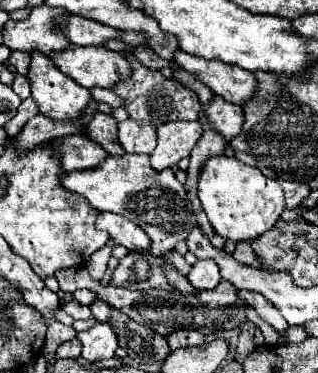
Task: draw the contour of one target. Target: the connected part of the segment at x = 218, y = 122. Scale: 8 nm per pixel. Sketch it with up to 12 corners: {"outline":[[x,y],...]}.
{"outline":[[214,96],[208,122],[230,142],[240,134],[244,108]]}

